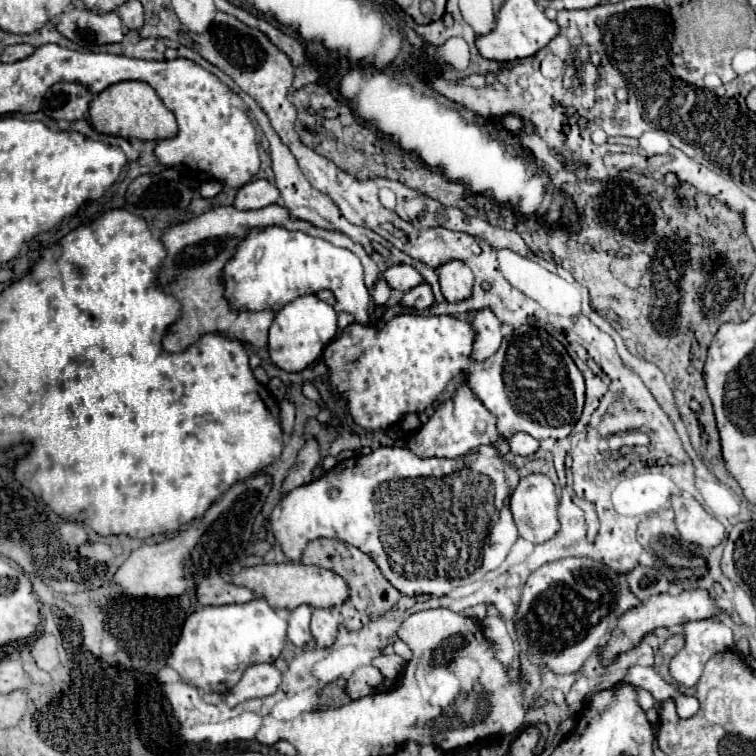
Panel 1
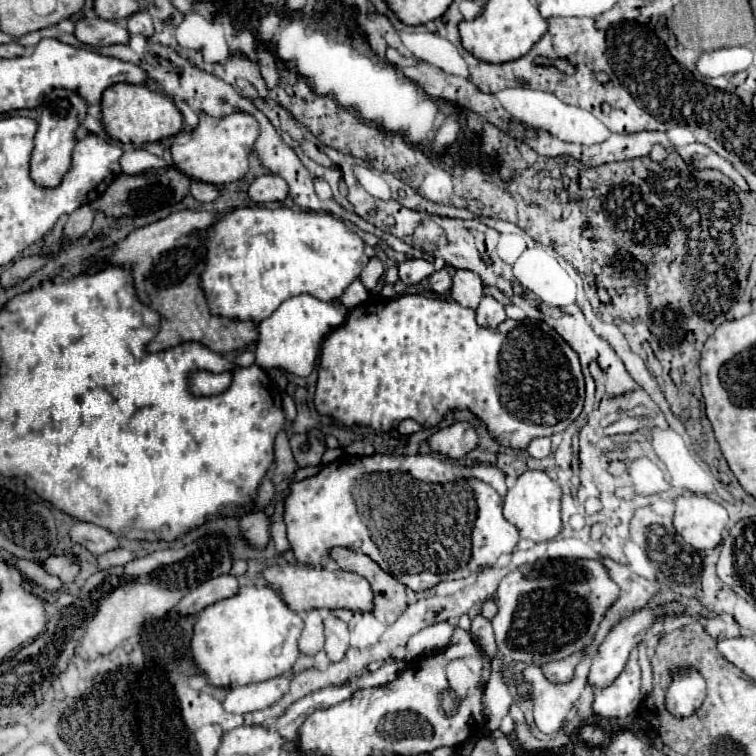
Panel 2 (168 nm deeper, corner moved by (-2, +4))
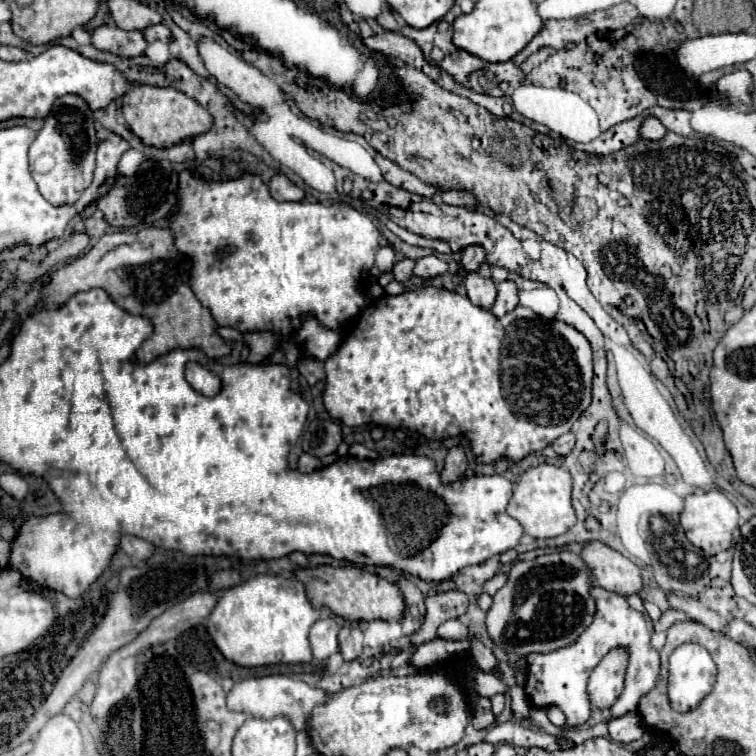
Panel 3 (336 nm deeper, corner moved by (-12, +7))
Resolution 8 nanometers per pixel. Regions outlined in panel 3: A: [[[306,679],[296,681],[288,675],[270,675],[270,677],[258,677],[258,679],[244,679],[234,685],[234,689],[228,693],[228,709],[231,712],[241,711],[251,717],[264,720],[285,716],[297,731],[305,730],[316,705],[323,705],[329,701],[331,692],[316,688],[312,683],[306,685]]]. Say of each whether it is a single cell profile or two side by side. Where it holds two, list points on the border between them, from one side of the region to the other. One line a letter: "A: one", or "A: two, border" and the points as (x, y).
A: one

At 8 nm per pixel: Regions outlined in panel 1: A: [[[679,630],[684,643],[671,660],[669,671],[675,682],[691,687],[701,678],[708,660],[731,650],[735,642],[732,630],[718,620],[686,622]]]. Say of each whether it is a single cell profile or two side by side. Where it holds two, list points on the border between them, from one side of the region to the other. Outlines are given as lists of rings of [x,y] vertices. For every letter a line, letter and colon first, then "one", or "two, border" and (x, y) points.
A: one

